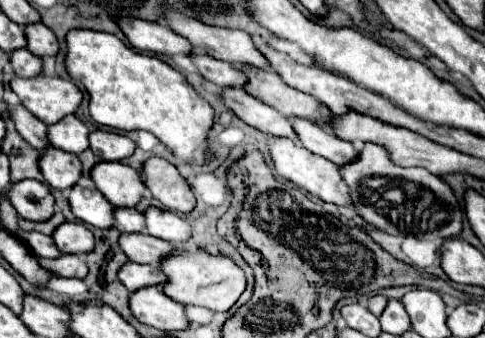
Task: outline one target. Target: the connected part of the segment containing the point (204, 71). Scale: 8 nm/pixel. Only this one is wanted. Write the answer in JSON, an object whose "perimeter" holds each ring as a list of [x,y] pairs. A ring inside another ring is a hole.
{"perimeter":[[[193,53],[193,57],[189,57],[193,61],[193,65],[197,67],[197,71],[211,83],[215,83],[217,87],[243,87],[245,85],[245,75],[235,69],[233,65],[229,65],[227,61],[217,61],[215,57],[209,57],[205,53]]]}

